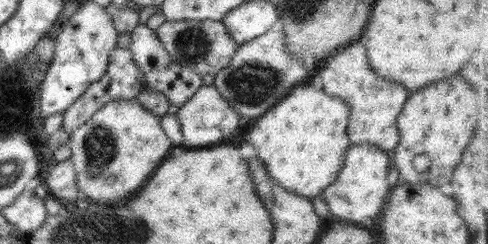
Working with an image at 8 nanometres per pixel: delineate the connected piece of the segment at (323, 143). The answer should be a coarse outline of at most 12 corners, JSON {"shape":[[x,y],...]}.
{"shape":[[299,84],[252,120],[269,176],[313,198],[343,169],[351,106]]}

